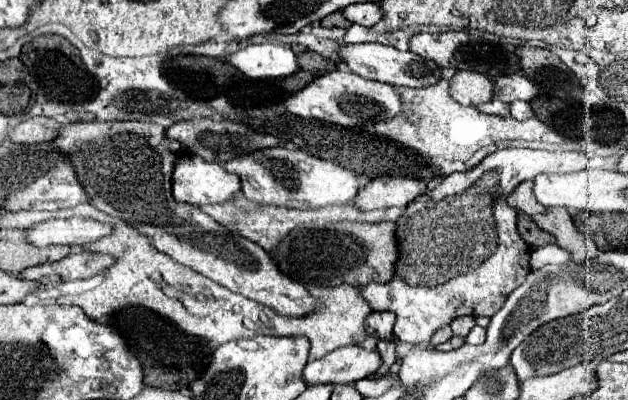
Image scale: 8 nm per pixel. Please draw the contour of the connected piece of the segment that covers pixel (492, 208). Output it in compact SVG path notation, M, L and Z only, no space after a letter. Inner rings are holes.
M504 148L488 154L478 166L466 172L454 172L442 180L430 194L418 196L410 202L396 222L396 238L400 258L396 276L388 284L372 282L362 288L364 298L372 310L392 310L396 314L394 336L408 344L430 344L432 334L448 326L458 316L488 316L492 318L504 300L518 288L530 272L530 248L518 236L516 210L506 204L506 196L524 180L534 180L544 172L574 172L588 166L588 156L580 150L548 152L530 148Z

